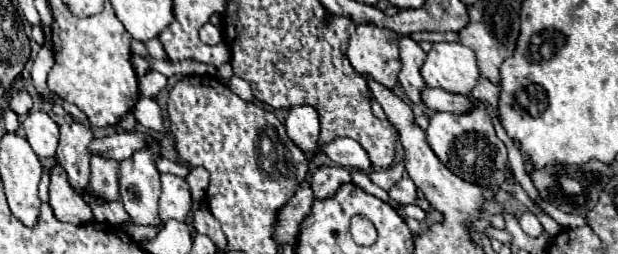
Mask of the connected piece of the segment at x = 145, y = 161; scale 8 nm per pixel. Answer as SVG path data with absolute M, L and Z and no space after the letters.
M144 147L132 157L120 161L120 201L124 203L130 221L138 225L158 225L160 173L156 169L156 155Z

